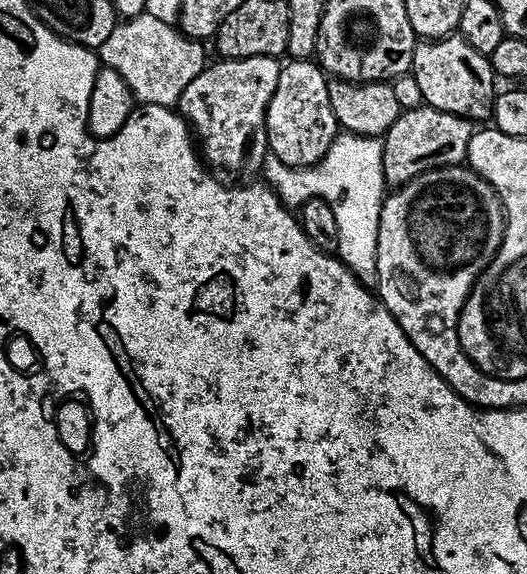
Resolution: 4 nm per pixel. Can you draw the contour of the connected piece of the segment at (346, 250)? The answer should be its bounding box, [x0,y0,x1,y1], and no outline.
[260,133,388,288]

